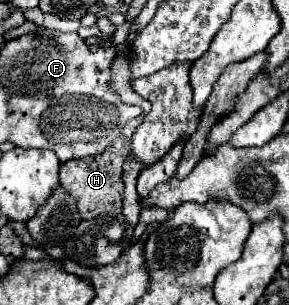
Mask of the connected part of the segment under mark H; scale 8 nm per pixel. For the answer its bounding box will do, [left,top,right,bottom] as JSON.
[60,116,142,220]

